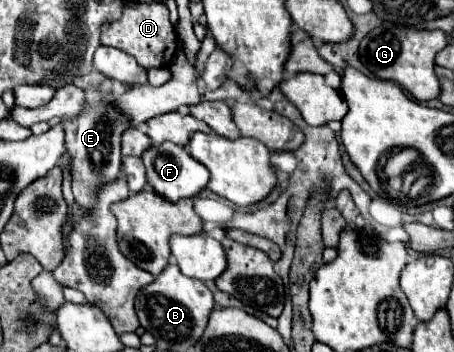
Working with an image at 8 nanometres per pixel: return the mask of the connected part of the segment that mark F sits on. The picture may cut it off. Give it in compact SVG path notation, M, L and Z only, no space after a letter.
M165 141L161 145L151 145L143 153L141 159L143 159L145 171L147 171L147 187L169 201L179 201L183 197L195 197L209 181L209 171L205 169L205 165L201 165L197 159L193 159L183 145L173 145L169 141Z

